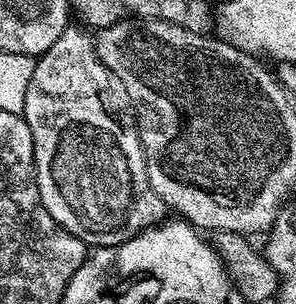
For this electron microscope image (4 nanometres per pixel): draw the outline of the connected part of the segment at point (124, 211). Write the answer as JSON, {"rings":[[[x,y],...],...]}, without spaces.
{"rings":[[[69,24],[63,31],[63,35],[59,35],[59,39],[55,39],[55,43],[51,43],[49,50],[34,60],[31,83],[27,83],[27,99],[25,100],[23,116],[27,127],[31,127],[33,162],[37,168],[39,195],[43,199],[43,207],[47,207],[51,219],[55,219],[55,223],[59,223],[68,233],[85,242],[86,246],[118,245],[127,239],[131,239],[137,233],[141,233],[144,229],[152,229],[162,224],[167,217],[167,206],[162,197],[153,190],[149,182],[147,163],[141,146],[141,135],[138,133],[135,124],[135,109],[130,102],[127,91],[123,87],[123,83],[119,83],[119,79],[115,79],[113,72],[99,59],[94,38],[84,28],[81,29],[76,29],[76,24]]]}

